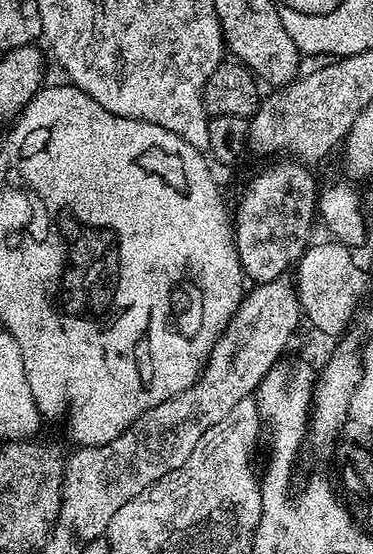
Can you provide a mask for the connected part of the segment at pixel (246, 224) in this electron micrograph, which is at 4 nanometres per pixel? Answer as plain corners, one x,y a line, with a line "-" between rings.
288,157
269,163
272,164
262,168
249,181
236,211
234,207
234,234
240,267
253,284
279,279
299,262
309,246
312,219
314,223
318,213
318,182
308,172
311,170

